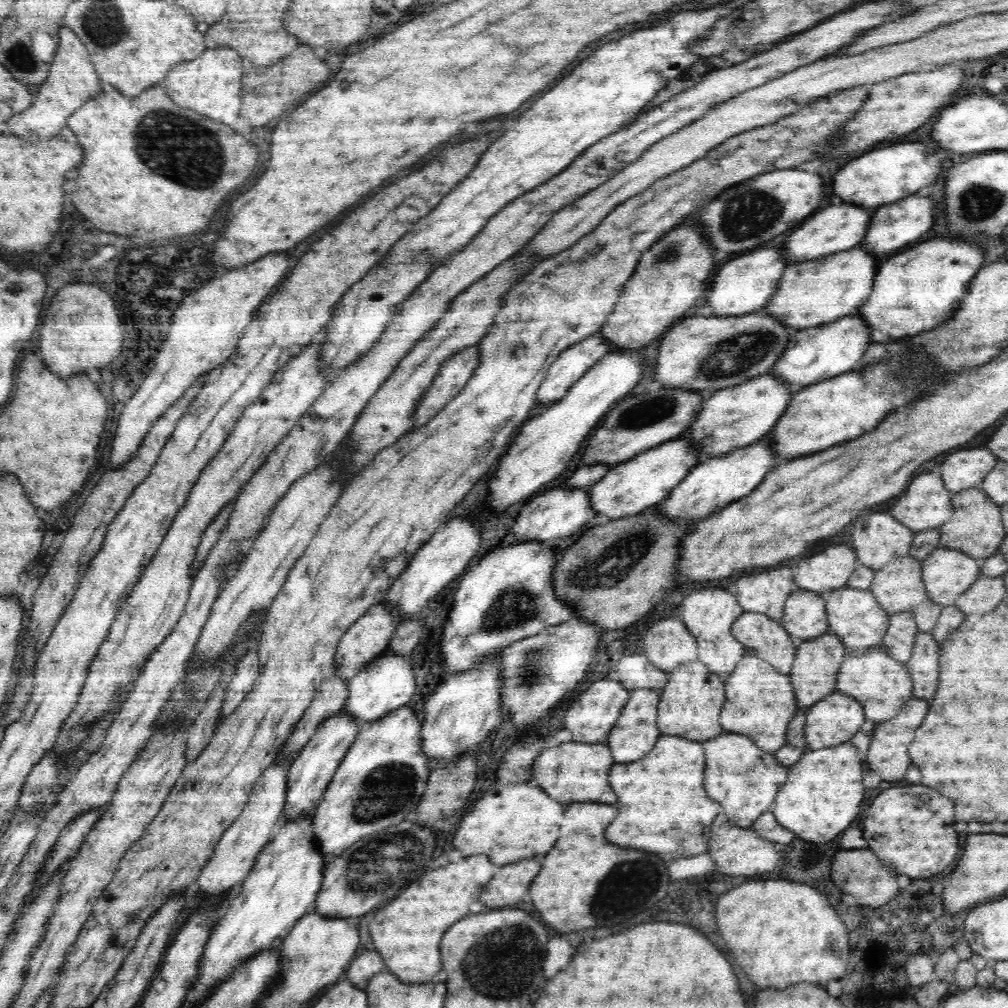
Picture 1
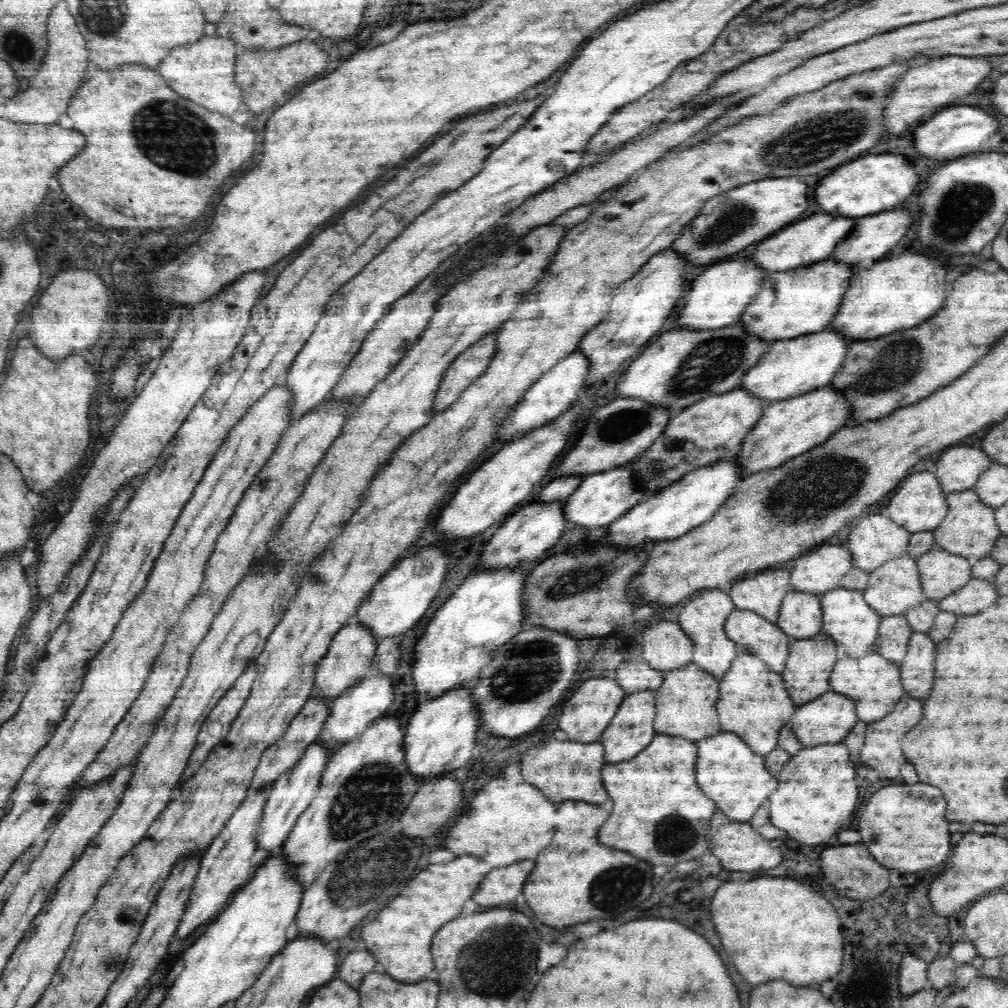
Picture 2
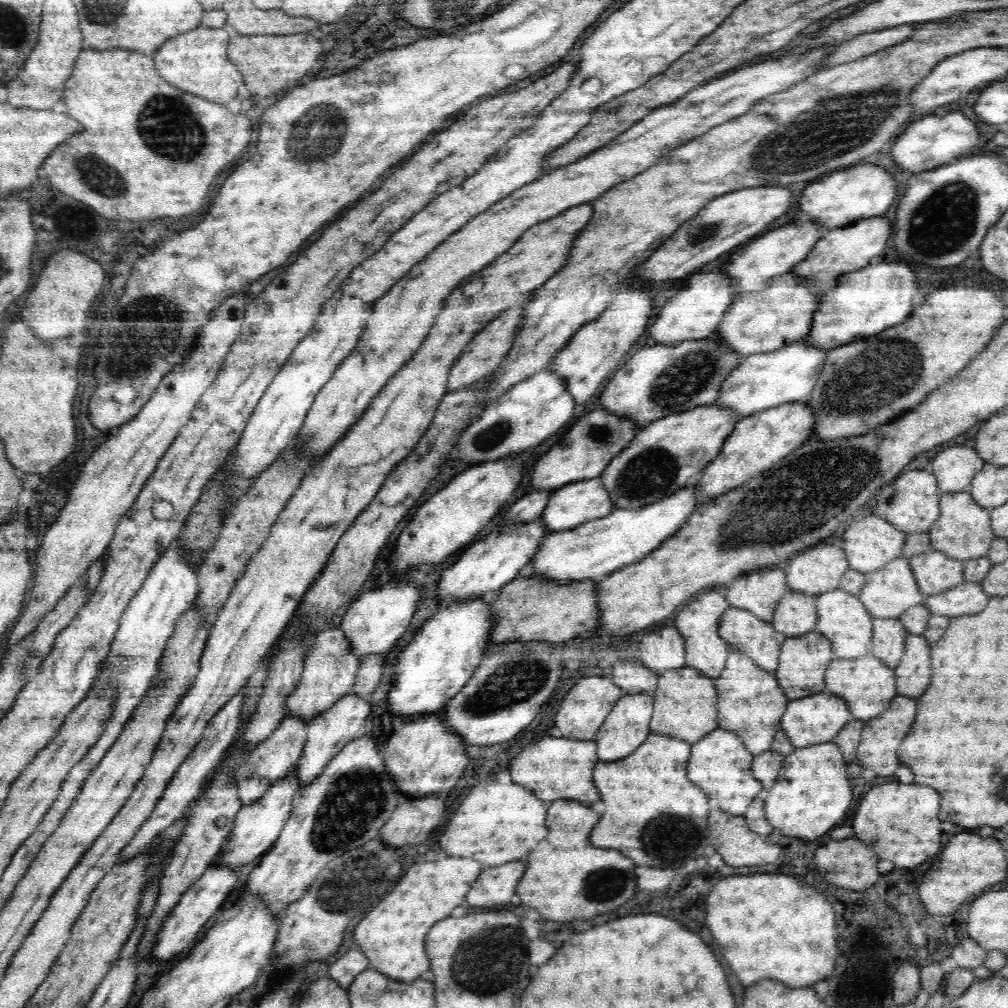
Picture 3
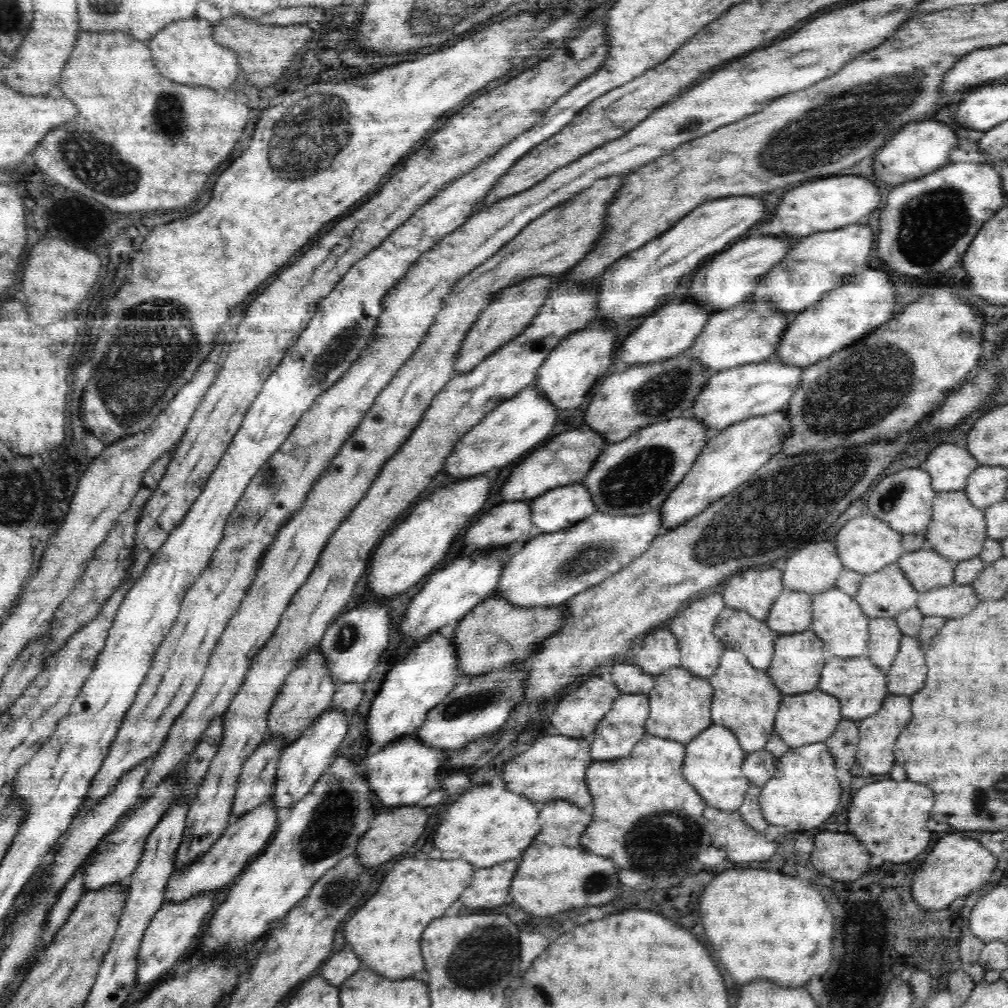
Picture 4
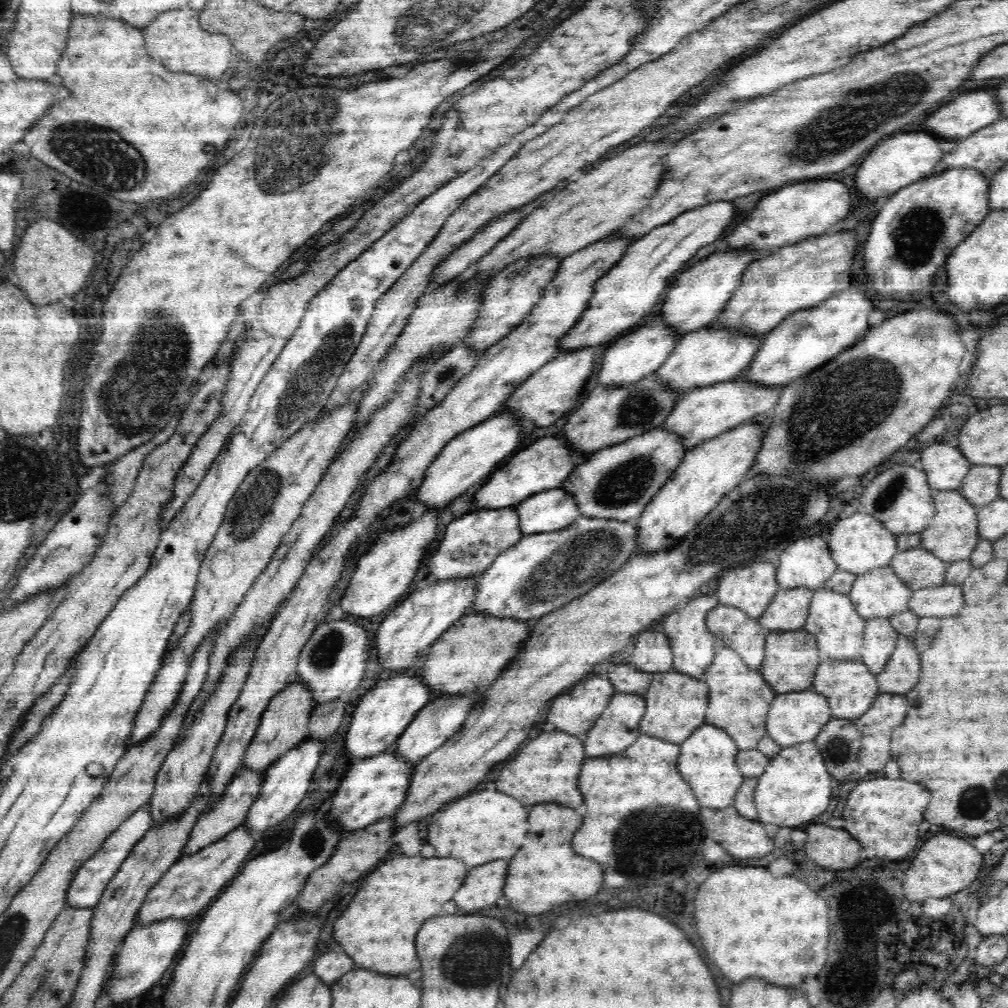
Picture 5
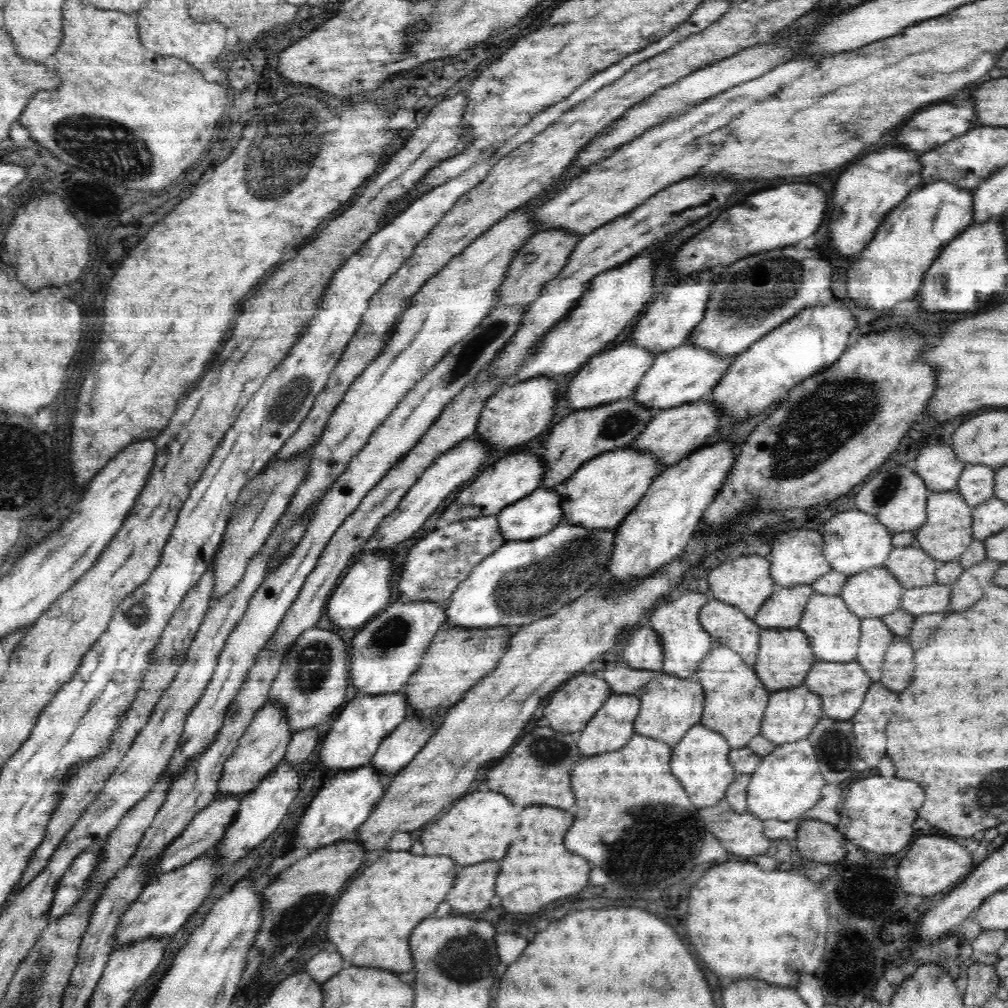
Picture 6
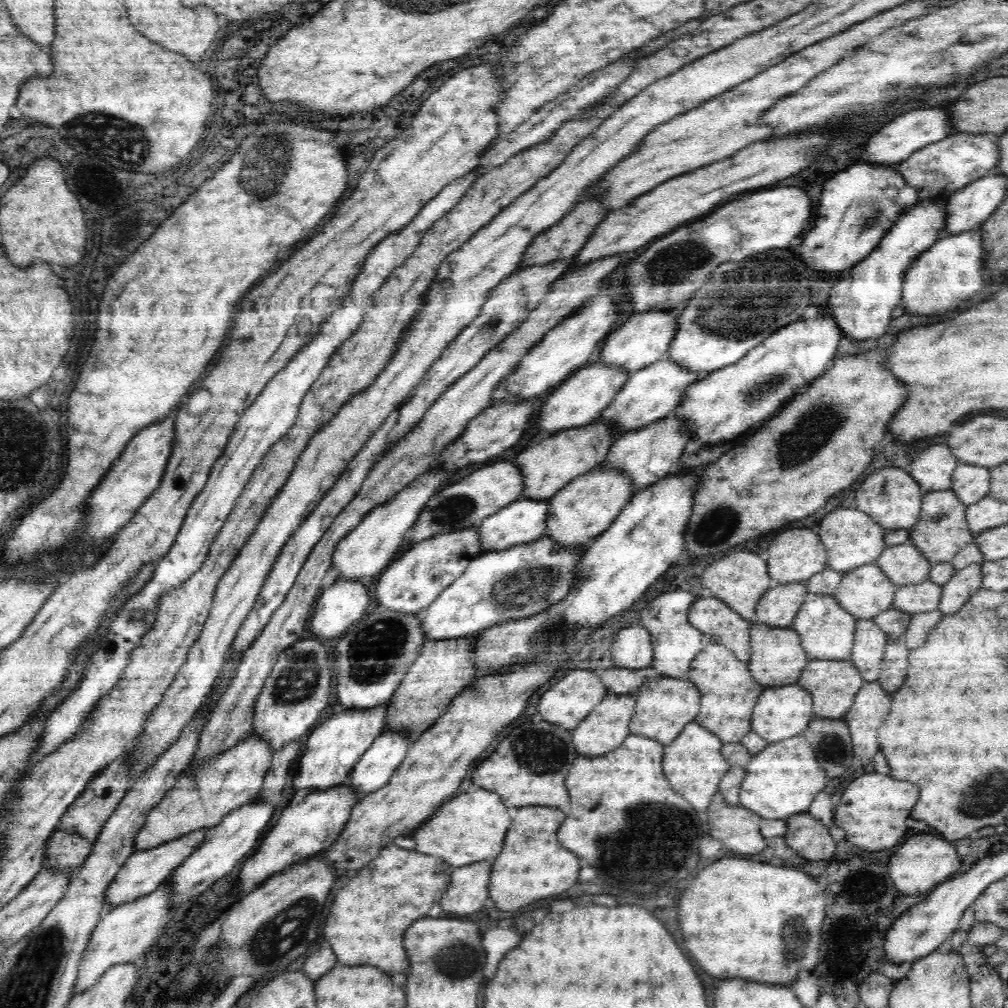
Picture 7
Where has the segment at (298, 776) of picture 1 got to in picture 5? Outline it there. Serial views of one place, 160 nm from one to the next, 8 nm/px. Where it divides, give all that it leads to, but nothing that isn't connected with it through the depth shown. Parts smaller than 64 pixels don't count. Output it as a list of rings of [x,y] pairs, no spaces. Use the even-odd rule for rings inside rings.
[[[242,823],[223,839],[194,854],[182,856],[149,890],[134,920],[134,926],[139,927],[168,919],[190,921],[196,914],[205,910],[241,872],[240,866],[244,864],[244,860],[247,861],[257,838],[252,836],[248,827]]]

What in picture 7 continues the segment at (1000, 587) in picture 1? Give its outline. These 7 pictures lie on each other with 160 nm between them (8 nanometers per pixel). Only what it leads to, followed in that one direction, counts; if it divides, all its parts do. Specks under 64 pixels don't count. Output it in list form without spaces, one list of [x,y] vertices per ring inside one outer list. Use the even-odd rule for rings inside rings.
[[[930,579],[915,585],[903,585],[896,590],[893,606],[905,613],[923,613],[936,610],[942,598],[942,585]]]

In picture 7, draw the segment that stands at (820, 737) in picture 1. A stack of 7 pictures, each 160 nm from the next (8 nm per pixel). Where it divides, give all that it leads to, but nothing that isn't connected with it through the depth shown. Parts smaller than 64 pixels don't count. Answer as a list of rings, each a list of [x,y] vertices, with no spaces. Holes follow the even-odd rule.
[[[797,683],[784,686],[766,687],[758,697],[752,710],[752,731],[769,743],[780,742],[803,734],[814,716],[811,694]]]

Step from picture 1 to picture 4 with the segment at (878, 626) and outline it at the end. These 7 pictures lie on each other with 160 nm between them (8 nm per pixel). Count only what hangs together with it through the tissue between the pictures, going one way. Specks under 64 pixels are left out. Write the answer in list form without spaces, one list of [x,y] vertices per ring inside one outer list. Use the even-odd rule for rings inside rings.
[[[835,586],[813,596],[810,630],[824,642],[824,650],[828,657],[849,659],[865,656],[869,636],[868,620],[869,617],[862,612],[856,599]]]

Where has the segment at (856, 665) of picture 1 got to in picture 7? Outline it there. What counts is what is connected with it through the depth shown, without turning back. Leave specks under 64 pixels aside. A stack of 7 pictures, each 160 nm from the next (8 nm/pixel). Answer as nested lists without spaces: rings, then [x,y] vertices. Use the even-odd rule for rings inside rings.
[[[810,660],[802,670],[797,684],[806,689],[813,700],[816,718],[840,719],[850,710],[856,692],[862,688],[865,680],[860,671],[848,661]]]

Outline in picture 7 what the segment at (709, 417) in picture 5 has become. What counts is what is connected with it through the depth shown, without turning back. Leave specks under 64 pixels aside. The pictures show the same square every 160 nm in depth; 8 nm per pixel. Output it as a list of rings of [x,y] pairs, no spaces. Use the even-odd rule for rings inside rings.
[[[670,415],[642,429],[622,434],[610,446],[608,456],[604,458],[602,465],[628,473],[632,479],[632,489],[636,493],[646,489],[647,486],[654,485],[666,475],[670,475],[676,464],[680,462],[684,448],[690,440],[690,433],[683,428],[680,420]]]

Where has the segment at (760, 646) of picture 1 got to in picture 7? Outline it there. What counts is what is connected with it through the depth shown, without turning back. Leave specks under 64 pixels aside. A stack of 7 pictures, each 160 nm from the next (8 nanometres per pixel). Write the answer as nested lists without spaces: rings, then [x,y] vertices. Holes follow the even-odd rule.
[[[698,597],[688,610],[688,620],[712,643],[728,647],[742,662],[750,660],[752,621],[742,618],[719,598]]]

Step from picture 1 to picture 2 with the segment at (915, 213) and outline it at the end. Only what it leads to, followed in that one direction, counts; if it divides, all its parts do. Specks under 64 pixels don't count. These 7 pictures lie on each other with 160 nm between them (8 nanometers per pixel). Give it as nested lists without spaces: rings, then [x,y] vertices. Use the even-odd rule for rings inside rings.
[[[888,210],[888,212],[882,211],[867,217],[858,217],[855,219],[852,232],[836,246],[831,259],[851,267],[856,266],[866,258],[877,262],[878,258],[882,258],[886,252],[890,252],[906,236],[906,232],[912,228],[914,220],[914,214],[910,214],[908,210]]]

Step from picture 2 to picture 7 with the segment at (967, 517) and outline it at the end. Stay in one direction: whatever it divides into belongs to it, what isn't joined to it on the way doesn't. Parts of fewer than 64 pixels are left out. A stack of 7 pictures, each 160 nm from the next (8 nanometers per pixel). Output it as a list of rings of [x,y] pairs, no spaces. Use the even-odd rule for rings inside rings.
[[[950,488],[925,492],[918,522],[909,529],[910,540],[933,563],[950,562],[955,554],[973,542],[975,535],[969,529],[965,505]]]

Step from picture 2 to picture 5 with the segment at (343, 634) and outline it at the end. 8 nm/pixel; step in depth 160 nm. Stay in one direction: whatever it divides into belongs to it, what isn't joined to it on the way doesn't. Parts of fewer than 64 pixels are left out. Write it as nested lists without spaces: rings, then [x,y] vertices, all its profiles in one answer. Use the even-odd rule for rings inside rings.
[[[295,677],[295,680],[286,685],[284,690],[276,694],[264,710],[264,714],[258,722],[258,731],[256,731],[251,746],[247,749],[243,768],[257,772],[265,771],[282,754],[286,754],[288,750],[307,740],[310,734],[308,724],[310,714],[316,707],[316,701],[314,701],[308,685],[304,685],[302,681],[298,681],[298,677]]]

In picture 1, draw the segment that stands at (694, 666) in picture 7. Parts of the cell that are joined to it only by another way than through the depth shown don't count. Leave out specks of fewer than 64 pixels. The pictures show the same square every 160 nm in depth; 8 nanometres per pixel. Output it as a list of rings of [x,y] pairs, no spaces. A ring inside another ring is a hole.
[[[756,653],[743,656],[726,680],[726,700],[720,714],[720,724],[728,732],[748,736],[762,750],[776,753],[786,745],[786,728],[800,708],[787,674],[780,674]]]

